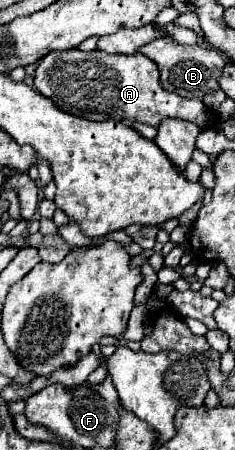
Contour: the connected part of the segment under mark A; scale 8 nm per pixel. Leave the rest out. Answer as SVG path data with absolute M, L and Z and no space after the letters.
M77 47L53 51L37 63L33 79L35 89L49 97L59 109L91 121L117 119L125 125L141 121L157 127L165 117L179 117L197 123L201 129L215 123L213 111L209 111L201 99L185 99L165 91L159 83L157 65L141 53L109 55L101 49L87 53Z

